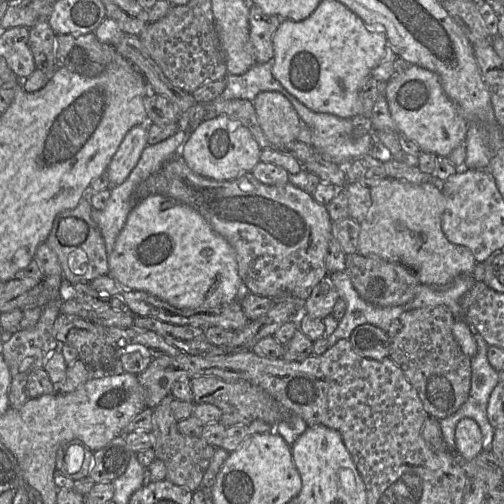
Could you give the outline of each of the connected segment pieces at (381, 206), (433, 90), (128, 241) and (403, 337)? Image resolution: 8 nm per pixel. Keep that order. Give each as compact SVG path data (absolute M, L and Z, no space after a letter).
M385 178L370 188L372 205L360 223L357 253L409 268L421 284L444 287L461 275L473 274L477 261L470 250L451 243L442 231L445 198L434 180L413 184Z
M409 65L404 73L387 82L386 98L398 132L414 141L421 151L447 157L456 147L464 144L470 121L447 97L435 73Z
M163 194L142 199L129 212L113 250L108 255L108 271L108 275L121 285L144 291L180 309L216 307L236 300L242 283L232 245L215 232L195 209Z
M427 306L402 313L387 331L390 340L389 357L414 387L429 416L438 420L456 413L468 400L471 388L471 358L463 353L453 336L454 323L455 316L446 306Z

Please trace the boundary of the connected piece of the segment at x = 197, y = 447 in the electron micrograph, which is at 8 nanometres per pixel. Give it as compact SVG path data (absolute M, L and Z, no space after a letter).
M172 395L166 396L153 410L152 435L155 438L153 450L156 458L163 461L166 466L166 479L191 492L200 489L201 482L207 471L216 447L208 444L200 437L189 437L181 434L178 430L178 421L171 409Z

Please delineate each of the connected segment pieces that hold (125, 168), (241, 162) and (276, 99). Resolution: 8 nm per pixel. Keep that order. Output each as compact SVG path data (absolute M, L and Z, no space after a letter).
M147 124L134 126L128 131L106 170L111 186L118 186L127 179L148 146L147 140Z
M223 114L203 121L182 149L182 157L191 170L217 181L234 180L251 172L260 161L260 154L261 148L251 132L240 122Z
M276 91L260 92L253 106L259 125L272 144L279 147L297 140L301 121L284 95Z

